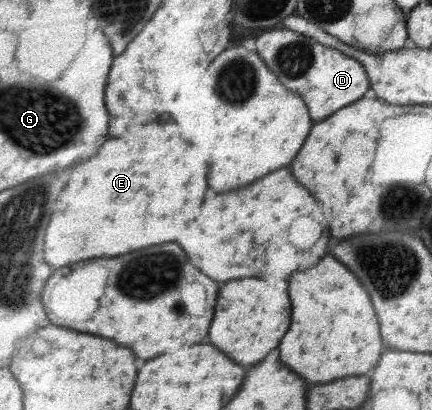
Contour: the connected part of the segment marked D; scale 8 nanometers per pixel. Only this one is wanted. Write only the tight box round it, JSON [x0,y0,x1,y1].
[253,26,371,124]

